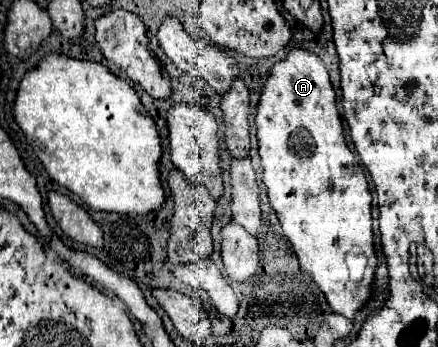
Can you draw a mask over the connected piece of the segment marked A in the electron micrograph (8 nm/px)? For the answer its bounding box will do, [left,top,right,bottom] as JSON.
[256,48,376,318]

